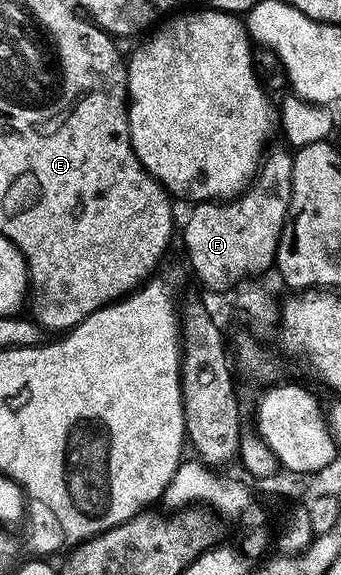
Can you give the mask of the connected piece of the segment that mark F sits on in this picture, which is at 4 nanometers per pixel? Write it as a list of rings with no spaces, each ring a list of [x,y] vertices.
[[[268,149],[254,178],[239,197],[196,202],[190,207],[194,218],[183,228],[183,244],[196,278],[209,291],[228,293],[250,275],[247,273],[251,270],[251,248],[255,252],[268,248],[267,260],[275,260],[273,248],[279,245],[291,203],[293,154],[287,150]]]

